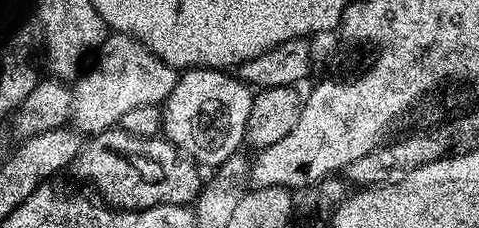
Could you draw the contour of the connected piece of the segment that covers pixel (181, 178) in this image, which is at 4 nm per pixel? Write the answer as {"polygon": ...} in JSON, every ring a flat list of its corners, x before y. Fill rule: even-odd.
{"polygon":[[121,128,103,130,85,141,68,170,76,177,91,182,98,189,97,197,116,210,190,206,204,185,203,171,194,159,186,157,165,137,137,138]]}

